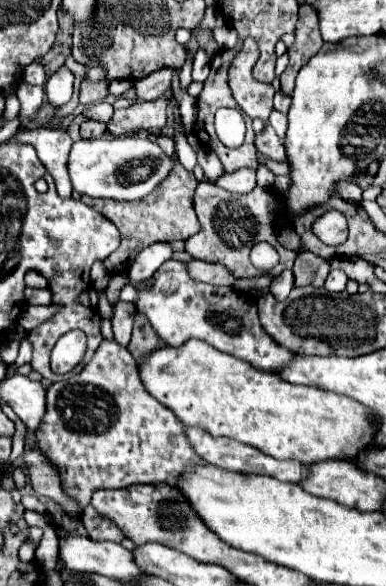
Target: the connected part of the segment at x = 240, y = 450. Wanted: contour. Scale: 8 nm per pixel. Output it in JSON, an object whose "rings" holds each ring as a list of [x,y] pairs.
{"rings":[[[187,429],[187,437],[193,445],[193,449],[209,463],[209,465],[215,465],[219,469],[225,469],[225,471],[231,471],[231,473],[243,473],[243,475],[269,475],[269,477],[275,477],[279,481],[293,481],[293,483],[299,483],[299,479],[303,479],[303,475],[307,475],[307,465],[299,463],[299,461],[279,461],[279,459],[273,459],[271,455],[265,455],[263,451],[255,451],[255,447],[247,447],[245,443],[239,443],[235,439],[215,439],[211,435],[207,435],[207,431],[203,429]]]}

